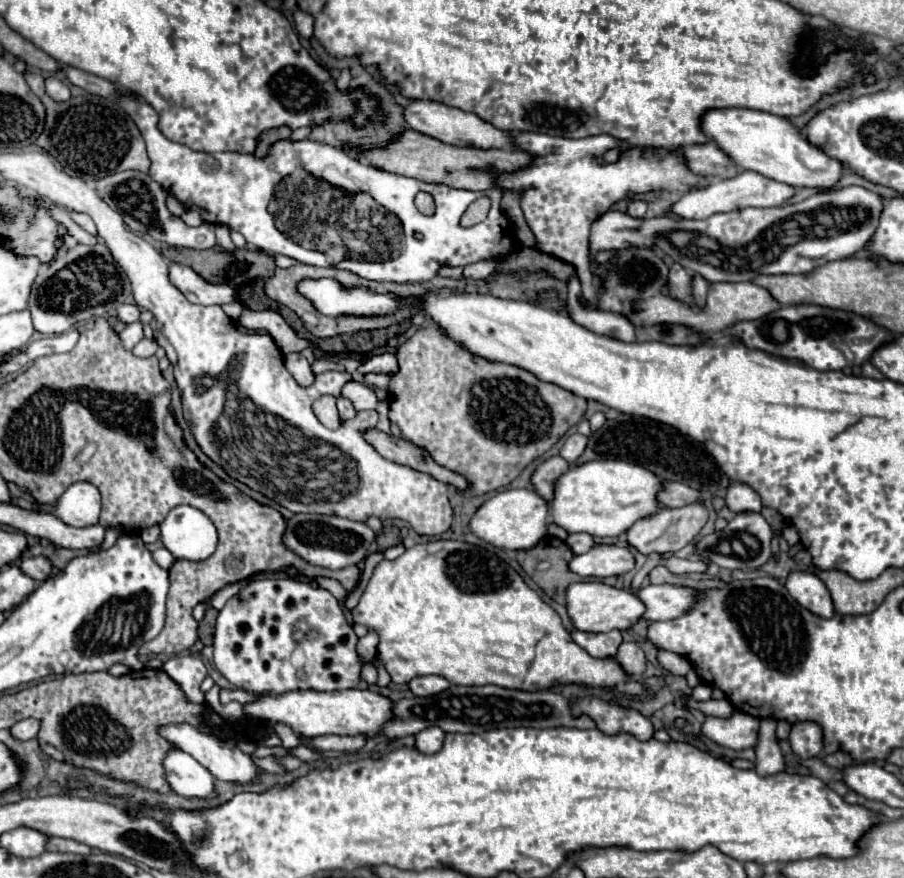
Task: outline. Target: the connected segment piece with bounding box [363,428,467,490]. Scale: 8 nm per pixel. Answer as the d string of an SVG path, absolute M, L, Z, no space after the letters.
M371 428L371 430L365 430L363 432L363 438L381 454L385 456L387 460L393 460L397 464L405 464L405 466L411 466L419 472L425 472L425 474L431 474L433 478L445 482L445 484L451 484L455 486L457 490L465 490L467 488L467 480L459 474L455 474L453 470L447 470L443 466L439 466L431 454L427 454L427 450L423 450L421 446L415 446L413 442L407 442L405 438L395 438L391 434L385 434L377 428Z

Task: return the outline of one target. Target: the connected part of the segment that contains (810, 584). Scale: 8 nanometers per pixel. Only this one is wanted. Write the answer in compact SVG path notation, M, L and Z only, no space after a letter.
M801 570L789 572L785 580L785 588L803 608L811 610L813 614L821 618L831 618L835 614L829 590L825 588L825 584L819 580L817 574L801 572Z

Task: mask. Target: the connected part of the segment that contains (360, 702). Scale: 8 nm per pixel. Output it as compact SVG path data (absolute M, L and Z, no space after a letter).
M291 690L285 694L255 694L253 702L243 704L243 714L247 718L259 720L263 724L287 724L295 734L315 738L325 734L339 736L377 736L381 734L383 722L391 718L391 700L383 698L369 690L333 690L333 692L317 692L317 690Z

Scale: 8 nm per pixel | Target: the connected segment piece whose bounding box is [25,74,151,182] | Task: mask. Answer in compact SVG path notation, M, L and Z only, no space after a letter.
M25 74L25 80L33 94L43 102L47 114L45 128L37 138L37 146L55 156L69 176L91 182L95 180L95 176L101 178L113 172L149 170L151 162L147 158L143 136L135 122L129 118L129 114L117 102L87 92L81 92L67 102L55 102L53 98L47 98L43 86L45 80L41 74Z

